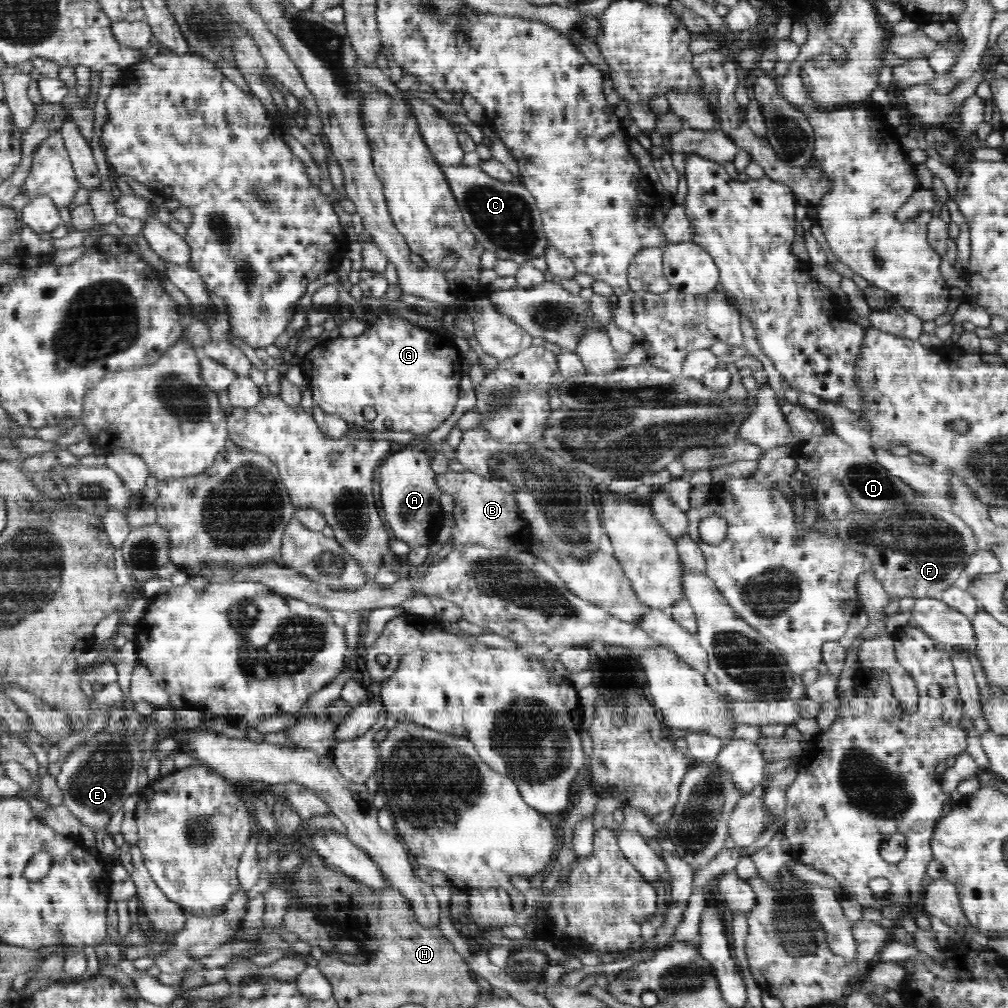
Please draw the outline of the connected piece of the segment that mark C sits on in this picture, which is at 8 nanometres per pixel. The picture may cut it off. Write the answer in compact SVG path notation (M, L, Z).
M454 165L443 170L454 199L464 213L468 229L484 250L495 253L497 259L512 260L518 265L548 252L550 244L543 231L541 211L523 185L498 181L483 172L480 165Z

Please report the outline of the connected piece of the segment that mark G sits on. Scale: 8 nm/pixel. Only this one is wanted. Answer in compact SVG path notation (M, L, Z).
M380 314L376 326L352 338L337 337L310 349L300 361L300 367L311 387L314 404L326 414L336 415L358 428L378 432L413 432L428 434L452 417L460 396L462 361L452 338L422 330L408 324L404 318Z

